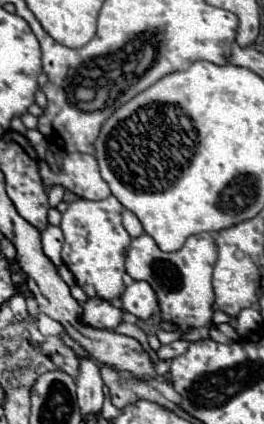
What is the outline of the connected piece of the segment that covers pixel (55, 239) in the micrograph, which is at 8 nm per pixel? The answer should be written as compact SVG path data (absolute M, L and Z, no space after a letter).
M48 226L42 234L42 250L48 256L48 260L58 268L62 258L60 258L60 248L62 248L62 230L58 226Z

